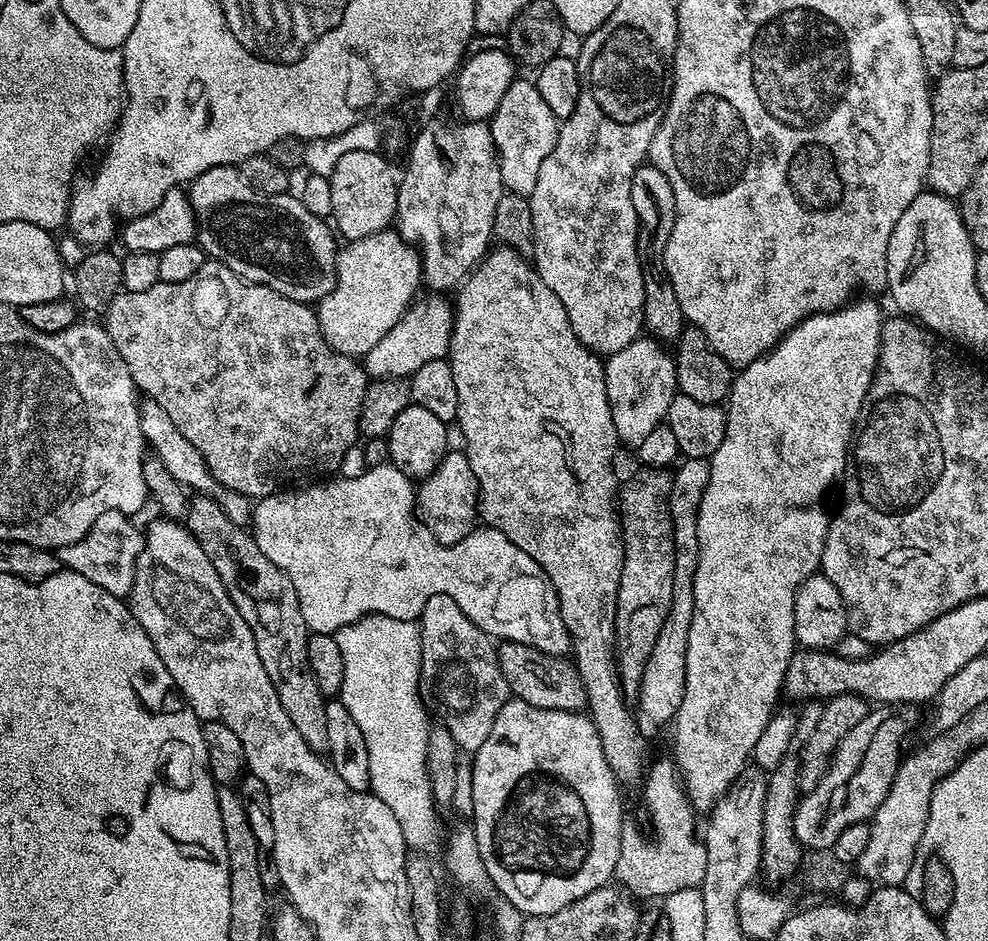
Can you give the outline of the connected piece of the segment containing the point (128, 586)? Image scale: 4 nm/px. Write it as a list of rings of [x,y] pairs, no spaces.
[[[106,510],[106,514],[98,514],[87,534],[78,538],[78,542],[59,549],[58,555],[67,571],[90,578],[90,582],[94,582],[94,586],[102,586],[106,594],[124,598],[131,593],[136,563],[144,549],[144,538],[145,533],[132,523],[131,516],[118,510]]]

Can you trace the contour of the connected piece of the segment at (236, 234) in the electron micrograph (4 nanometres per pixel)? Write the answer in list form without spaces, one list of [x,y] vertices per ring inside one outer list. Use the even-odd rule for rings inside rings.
[[[214,166],[206,170],[206,174],[198,174],[198,178],[194,178],[191,184],[187,185],[186,191],[196,215],[196,240],[205,257],[225,264],[243,280],[270,286],[270,290],[278,290],[278,294],[309,306],[330,294],[336,284],[337,237],[329,221],[325,217],[310,214],[310,210],[306,210],[306,206],[302,206],[302,202],[295,195],[257,195],[254,198],[252,188],[242,178],[239,167],[236,166]]]

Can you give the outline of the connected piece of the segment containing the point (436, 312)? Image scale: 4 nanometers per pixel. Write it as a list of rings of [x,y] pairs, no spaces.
[[[443,295],[428,296],[424,300],[417,299],[404,312],[402,318],[387,331],[381,342],[378,342],[378,345],[372,347],[363,357],[365,372],[373,379],[408,378],[427,363],[443,360],[448,356],[455,311],[451,303],[446,304]]]

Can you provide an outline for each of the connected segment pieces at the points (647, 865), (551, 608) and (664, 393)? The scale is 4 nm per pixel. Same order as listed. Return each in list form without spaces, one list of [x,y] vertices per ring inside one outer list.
[[[653,759],[646,769],[646,775],[642,781],[644,788],[644,804],[648,807],[648,820],[652,823],[652,840],[647,840],[632,822],[625,823],[620,835],[620,857],[616,863],[615,879],[619,887],[633,897],[641,901],[648,900],[651,896],[663,898],[674,894],[674,890],[686,890],[687,888],[700,888],[706,878],[706,850],[704,841],[692,829],[692,816],[694,809],[688,803],[681,785],[678,783],[676,765],[671,759]]]
[[[389,462],[382,466],[367,468],[362,474],[358,474],[358,478],[346,478],[345,476],[328,478],[323,482],[312,482],[307,486],[293,487],[291,490],[277,490],[270,496],[259,497],[252,509],[250,531],[252,537],[258,542],[258,550],[262,550],[262,554],[266,554],[266,558],[270,558],[270,562],[274,562],[274,566],[278,566],[278,570],[282,570],[286,574],[286,578],[290,578],[290,582],[294,582],[294,590],[298,594],[298,606],[302,606],[302,618],[306,618],[312,632],[335,634],[339,628],[350,626],[355,620],[361,620],[363,616],[378,615],[419,621],[422,606],[426,606],[427,600],[434,598],[434,594],[450,594],[450,598],[454,598],[454,602],[458,602],[462,614],[466,614],[466,618],[470,618],[470,622],[474,622],[474,626],[478,626],[486,635],[497,641],[528,644],[551,656],[567,657],[572,647],[572,639],[568,636],[562,614],[556,607],[556,591],[552,589],[548,575],[540,569],[538,562],[534,562],[534,558],[530,558],[530,554],[526,554],[526,550],[518,550],[518,546],[514,546],[514,542],[510,542],[510,538],[506,538],[506,534],[487,526],[477,527],[456,545],[440,545],[438,539],[430,534],[430,530],[421,522],[416,513],[416,495],[413,481],[409,480],[406,474],[402,474],[402,470],[398,470]]]
[[[641,338],[607,357],[604,365],[610,414],[614,418],[616,433],[625,445],[637,446],[650,431],[665,423],[670,402],[677,395],[675,359],[660,348],[663,348],[661,341]]]

